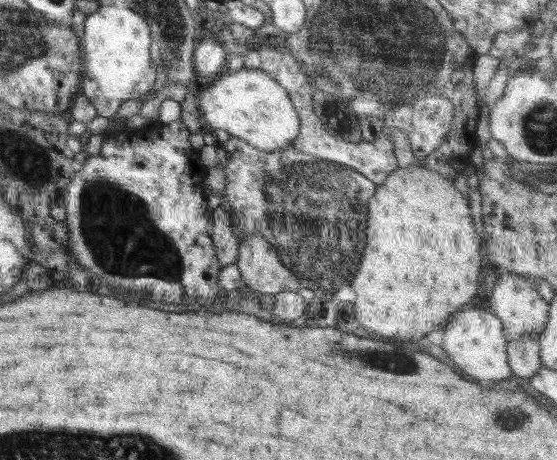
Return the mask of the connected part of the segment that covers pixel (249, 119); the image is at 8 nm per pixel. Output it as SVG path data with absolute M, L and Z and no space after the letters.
M243 66L238 71L224 70L209 87L200 90L196 102L198 108L202 110L202 120L206 124L210 124L214 129L226 130L231 137L246 141L250 146L265 153L289 147L299 133L300 119L286 89L260 68L252 69Z

